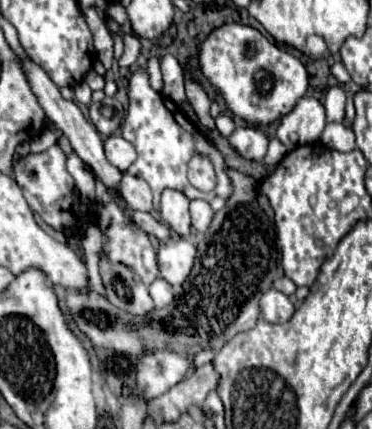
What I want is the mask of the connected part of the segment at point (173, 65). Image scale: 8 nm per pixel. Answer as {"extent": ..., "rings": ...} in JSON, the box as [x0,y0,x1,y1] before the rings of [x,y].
{"extent":[161,55,185,103],"rings":[[[173,55],[161,57],[161,73],[163,73],[163,95],[173,99],[175,103],[185,101],[185,87],[183,87],[183,69]]]}

